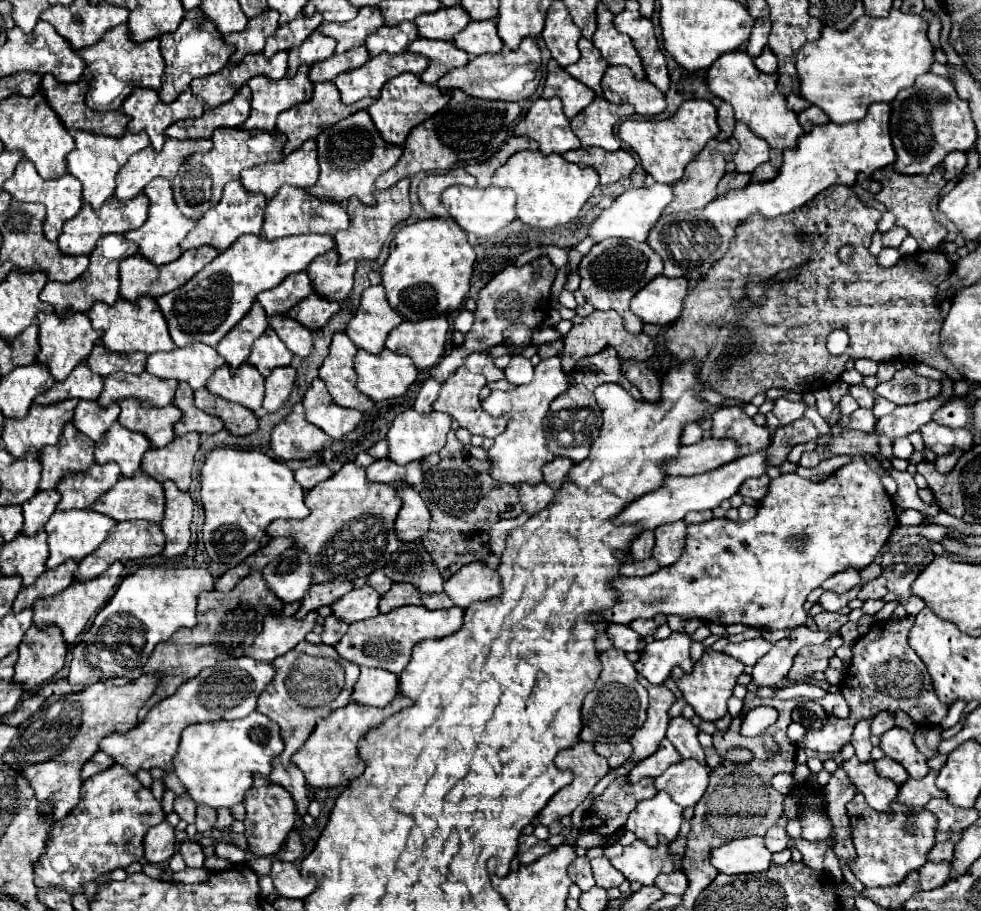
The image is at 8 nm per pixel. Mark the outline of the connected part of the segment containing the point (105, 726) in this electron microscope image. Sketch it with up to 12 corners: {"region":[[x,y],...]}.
{"region":[[162,672],[48,698],[4,762],[62,820],[82,766],[138,724]]}

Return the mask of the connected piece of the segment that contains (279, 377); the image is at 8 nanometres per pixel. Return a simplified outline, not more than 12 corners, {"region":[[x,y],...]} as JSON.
{"region":[[294,366],[272,370],[266,378],[266,412],[284,406],[294,388]]}

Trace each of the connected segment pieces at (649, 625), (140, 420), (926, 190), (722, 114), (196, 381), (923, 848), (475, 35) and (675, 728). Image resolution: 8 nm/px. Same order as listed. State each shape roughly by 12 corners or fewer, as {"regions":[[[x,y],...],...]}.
{"regions":[[[634,620],[630,624],[640,636],[654,634],[654,620]],[[120,402],[118,422],[144,434],[152,448],[174,440],[176,406]],[[888,166],[876,200],[922,250],[936,250],[946,228],[932,200],[940,170],[906,176]],[[718,106],[718,138],[728,140],[734,132],[732,106]],[[206,344],[148,356],[146,372],[206,388],[222,356]],[[894,800],[848,804],[866,888],[900,884],[928,862],[938,820]],[[470,22],[454,46],[470,56],[496,54],[496,22]],[[684,716],[670,720],[666,738],[682,754],[704,762],[698,728]]]}

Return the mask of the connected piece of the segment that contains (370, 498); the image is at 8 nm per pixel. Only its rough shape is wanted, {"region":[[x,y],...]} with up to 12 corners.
{"region":[[346,462],[270,536],[308,550],[314,582],[382,568],[402,544],[396,482]]}

